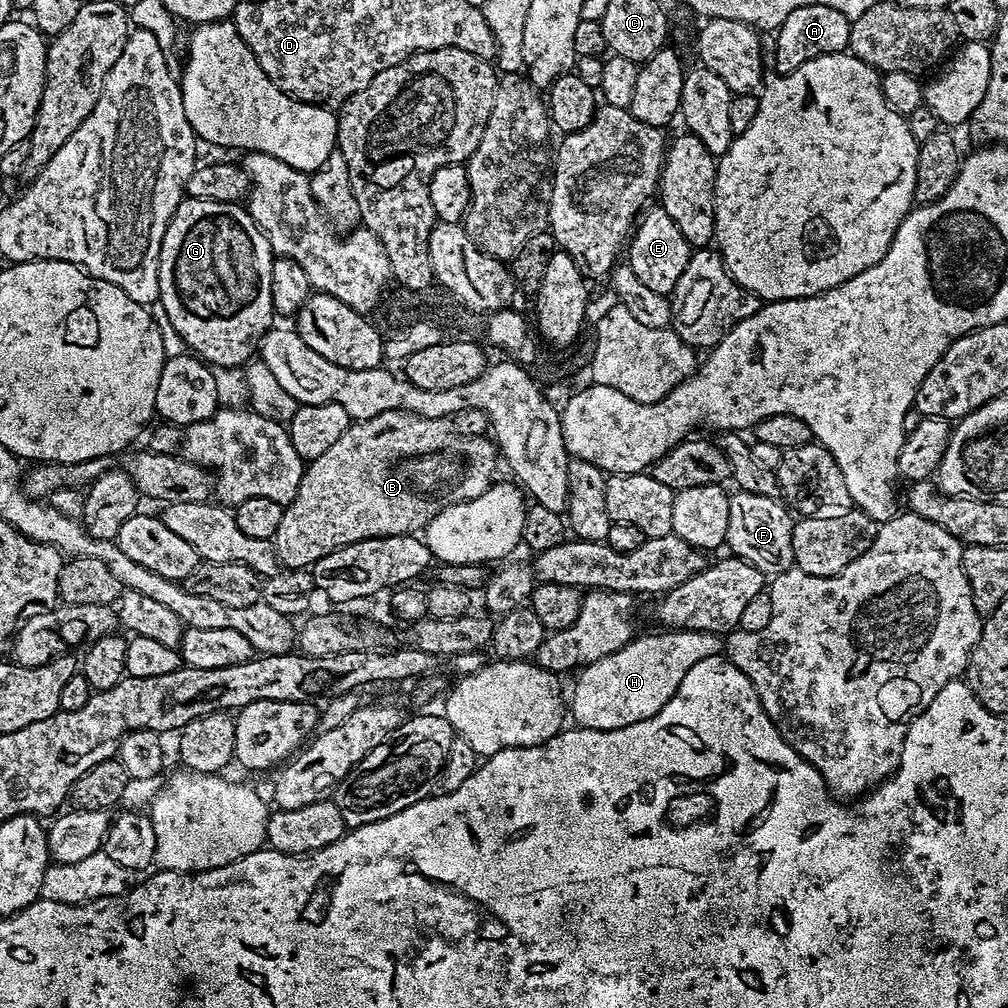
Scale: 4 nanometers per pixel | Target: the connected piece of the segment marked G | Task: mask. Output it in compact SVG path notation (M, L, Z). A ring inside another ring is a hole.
M184 198L178 205L172 220L166 226L165 237L161 242L160 261L158 262L158 290L160 298L159 307L164 307L164 316L168 324L189 344L191 351L199 356L205 364L213 369L240 368L247 365L257 355L260 341L264 335L274 327L274 313L272 310L272 295L270 294L270 270L274 253L270 242L267 240L259 225L248 212L247 207L239 203L227 204L226 202L214 202L213 200L194 200Z

